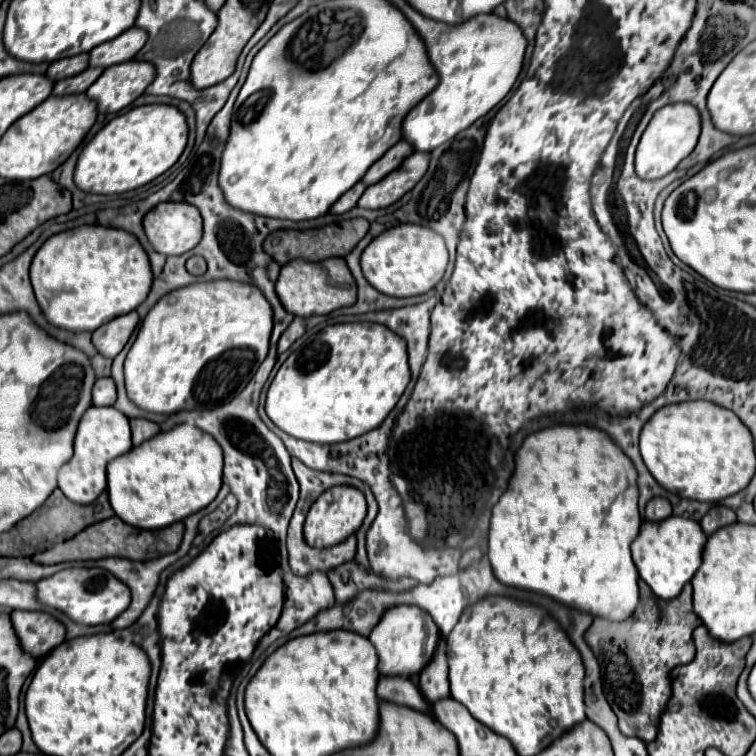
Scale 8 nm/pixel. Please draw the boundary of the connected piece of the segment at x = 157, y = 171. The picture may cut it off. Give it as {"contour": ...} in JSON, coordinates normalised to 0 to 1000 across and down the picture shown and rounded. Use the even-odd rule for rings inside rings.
{"contour":[[[228,139],[177,142],[151,155],[143,165],[138,165],[108,197],[98,226],[98,242],[103,245],[103,250],[114,255],[132,258],[175,253],[222,226],[241,205],[246,187],[249,187],[246,155],[233,142]]]}

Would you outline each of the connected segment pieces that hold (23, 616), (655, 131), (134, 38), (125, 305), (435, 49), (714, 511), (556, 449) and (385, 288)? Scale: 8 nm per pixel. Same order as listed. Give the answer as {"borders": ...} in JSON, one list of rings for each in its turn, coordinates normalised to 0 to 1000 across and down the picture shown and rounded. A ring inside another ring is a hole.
{"borders":[[[[16,808],[16,827],[29,861],[56,872],[85,848],[85,827],[56,808]]],[[[892,136],[892,139],[881,139],[878,144],[868,147],[868,152],[854,168],[841,197],[841,231],[854,239],[884,231],[886,226],[897,221],[902,210],[907,210],[918,200],[923,189],[923,179],[926,179],[926,152],[918,139]]],[[[172,36],[153,52],[135,57],[119,67],[119,89],[148,89],[153,83],[164,83],[177,78],[177,73],[190,62],[196,44],[183,36]]],[[[108,298],[69,311],[45,337],[40,372],[48,398],[66,430],[87,438],[124,438],[132,430],[177,411],[196,390],[201,358],[183,316],[161,303]]],[[[648,17],[648,20],[630,20],[606,36],[582,30],[582,49],[561,49],[561,57],[566,75],[582,99],[582,110],[537,152],[532,163],[532,181],[548,194],[548,200],[569,202],[579,192],[603,181],[608,173],[619,171],[630,157],[640,155],[675,123],[690,91],[696,52],[683,30],[677,30],[675,25],[661,25],[653,17]]],[[[944,668],[926,689],[926,697],[931,700],[934,708],[942,708],[944,702],[960,697],[960,694],[968,694],[974,692],[974,679],[963,671],[955,671],[955,668]]],[[[735,562],[712,573],[704,573],[693,581],[690,591],[683,599],[683,623],[672,639],[672,647],[664,652],[659,665],[651,673],[648,684],[648,702],[646,702],[646,739],[653,755],[653,763],[675,776],[706,782],[722,790],[730,790],[733,795],[751,800],[757,806],[772,806],[783,816],[796,816],[804,821],[828,821],[836,816],[836,811],[844,803],[847,787],[844,787],[844,755],[833,737],[833,721],[847,705],[847,679],[844,679],[844,642],[841,642],[841,620],[836,610],[817,594],[817,589],[810,586],[810,581],[783,565],[775,562]]],[[[534,295],[500,311],[479,335],[476,343],[484,372],[516,393],[548,393],[566,388],[587,366],[593,332],[587,316],[566,300]]]]}

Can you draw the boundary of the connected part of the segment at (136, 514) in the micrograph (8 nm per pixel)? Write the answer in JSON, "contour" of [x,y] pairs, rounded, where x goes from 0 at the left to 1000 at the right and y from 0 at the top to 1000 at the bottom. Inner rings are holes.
{"contour":[[[233,562],[143,612],[143,657],[151,679],[183,700],[214,700],[270,673],[294,642],[294,594],[257,562]]]}

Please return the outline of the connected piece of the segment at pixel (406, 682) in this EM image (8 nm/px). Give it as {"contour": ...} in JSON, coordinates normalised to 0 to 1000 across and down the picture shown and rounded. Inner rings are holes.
{"contour":[[[503,896],[497,917],[508,927],[534,933],[556,943],[566,943],[569,938],[566,927],[558,922],[553,909],[537,896]]]}

